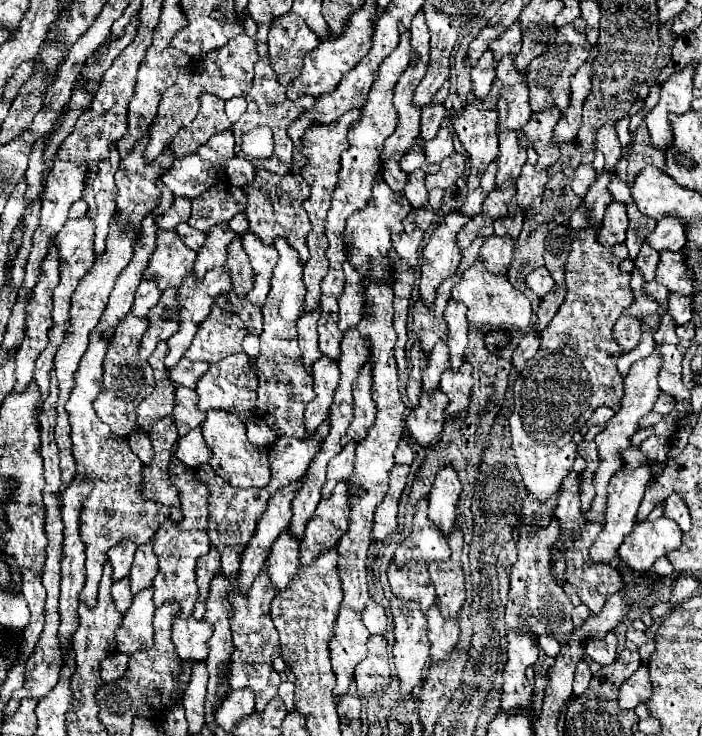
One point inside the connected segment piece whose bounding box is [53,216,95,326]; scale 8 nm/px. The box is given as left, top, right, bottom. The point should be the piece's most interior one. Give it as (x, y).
(74, 243)

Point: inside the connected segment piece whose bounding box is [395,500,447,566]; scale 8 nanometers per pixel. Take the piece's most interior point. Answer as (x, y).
(424, 536)

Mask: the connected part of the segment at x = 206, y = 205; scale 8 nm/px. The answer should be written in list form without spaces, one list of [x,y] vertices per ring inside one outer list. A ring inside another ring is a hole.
[[[219,182],[219,186],[211,186],[211,190],[191,200],[191,218],[187,220],[187,224],[207,234],[211,226],[219,222],[229,222],[245,208],[245,190],[239,186],[231,186],[229,182]]]

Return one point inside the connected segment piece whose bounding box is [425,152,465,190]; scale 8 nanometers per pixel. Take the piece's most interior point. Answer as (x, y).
(453, 167)

